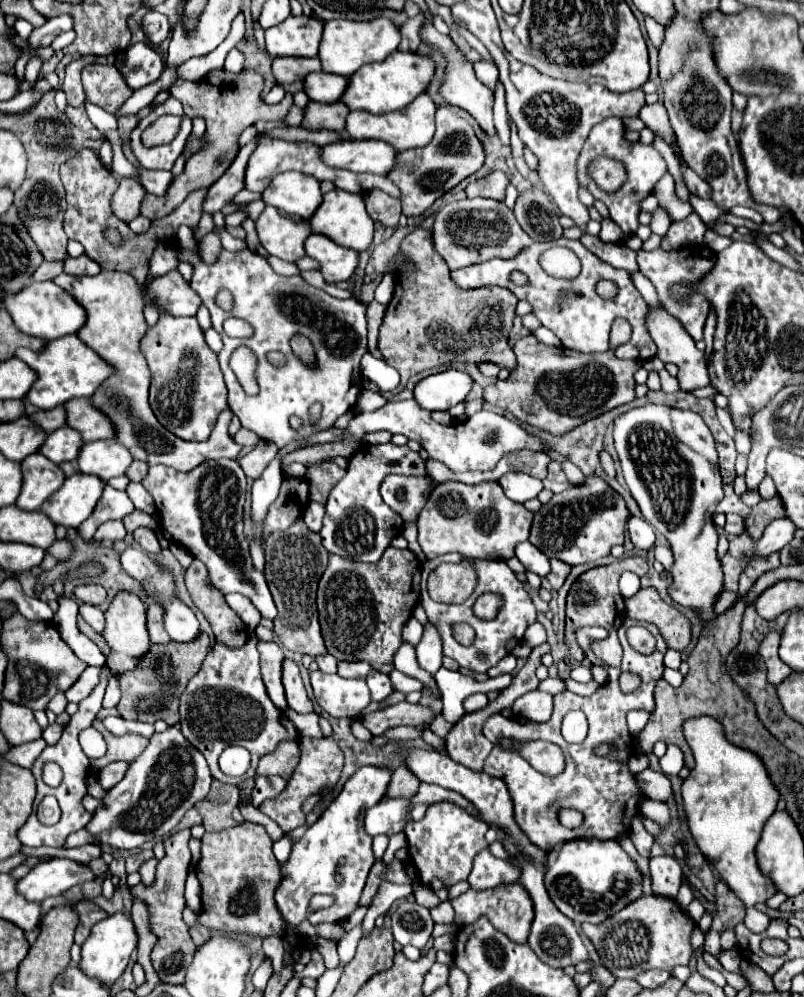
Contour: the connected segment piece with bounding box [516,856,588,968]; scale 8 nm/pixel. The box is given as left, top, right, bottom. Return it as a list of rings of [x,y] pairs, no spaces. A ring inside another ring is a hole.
[[[516,856],[516,862],[520,864],[520,884],[528,890],[532,904],[534,904],[534,922],[530,928],[530,938],[528,944],[532,946],[532,950],[536,952],[536,956],[540,960],[544,960],[546,964],[550,964],[552,968],[566,968],[568,964],[578,964],[582,960],[588,960],[588,952],[582,944],[582,938],[578,934],[578,930],[574,928],[574,922],[570,918],[566,918],[550,900],[546,888],[544,888],[544,872],[540,868],[536,868],[536,864],[532,864],[532,860],[524,858],[524,856]]]

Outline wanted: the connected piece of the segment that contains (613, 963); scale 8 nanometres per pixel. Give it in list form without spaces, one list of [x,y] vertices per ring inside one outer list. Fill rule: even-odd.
[[[648,894],[640,896],[640,900],[634,900],[628,908],[622,908],[602,924],[582,924],[582,932],[594,944],[604,968],[608,968],[616,978],[632,980],[652,968],[672,974],[676,966],[688,964],[692,958],[690,936],[694,926],[694,920],[678,906],[676,900]]]

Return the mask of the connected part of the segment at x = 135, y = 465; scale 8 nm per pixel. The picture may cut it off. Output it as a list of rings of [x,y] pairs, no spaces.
[[[134,460],[134,462],[130,464],[130,468],[128,468],[126,476],[130,478],[130,482],[140,482],[140,480],[146,476],[146,472],[148,472],[148,466],[146,466],[144,462]]]

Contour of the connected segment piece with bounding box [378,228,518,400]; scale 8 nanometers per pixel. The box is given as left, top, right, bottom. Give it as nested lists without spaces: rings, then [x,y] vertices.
[[[416,228],[404,238],[400,250],[416,264],[416,270],[398,274],[394,296],[380,326],[380,354],[400,372],[398,388],[384,392],[382,396],[390,400],[402,392],[410,376],[420,374],[426,368],[444,370],[452,368],[452,364],[492,362],[512,372],[516,368],[516,358],[508,344],[508,334],[518,302],[516,296],[498,286],[478,290],[458,288],[450,278],[448,264],[444,264],[444,258],[432,248],[432,234],[428,230]]]

